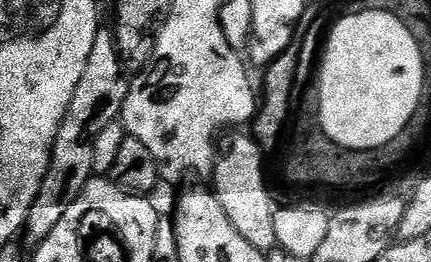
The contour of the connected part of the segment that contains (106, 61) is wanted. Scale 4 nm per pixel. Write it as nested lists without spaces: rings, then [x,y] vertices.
[[[107,30],[97,32],[90,58],[86,58],[86,70],[82,70],[74,98],[70,98],[70,110],[66,110],[66,118],[62,118],[62,126],[56,135],[50,166],[22,229],[23,235],[28,235],[29,245],[40,244],[48,237],[50,230],[62,222],[62,214],[66,214],[68,207],[76,201],[78,193],[93,179],[92,144],[102,129],[119,121],[129,83],[126,69],[120,62],[120,52],[116,49],[115,35]]]

